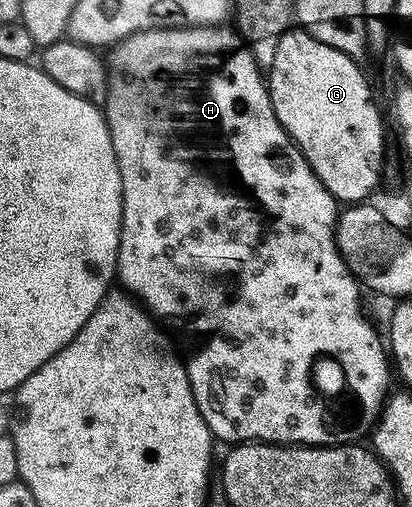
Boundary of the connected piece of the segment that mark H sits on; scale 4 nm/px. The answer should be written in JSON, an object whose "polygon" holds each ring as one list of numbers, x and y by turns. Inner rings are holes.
{"polygon":[[222,24,184,25,181,29,146,29,140,33,129,35,125,40,120,41,118,45,110,50,111,58,109,56,106,58,105,64,108,75,107,100,102,102,101,108,104,117,107,118,109,135,113,139,113,151,117,155,117,167,121,171,121,191,123,192,119,254,115,264,117,281,156,321,166,326,178,338,181,345,181,340,183,340,184,346,182,345,182,348,185,350,189,387,193,387,193,399,197,403,197,411,201,415,201,419,205,419,205,423,209,427,214,440,228,443,267,442,275,445,350,445,366,438,374,430,379,414,383,411,384,404,389,396,389,390,392,388,392,386,390,387,391,377,393,381,393,365,389,360,389,349,381,333,378,333,371,326,370,319,363,314,363,301,359,298,361,286,349,271,349,267,335,242,335,225,339,221,341,212,335,196,321,183,321,179,317,179,317,175,309,167,305,155,301,155,301,151,293,143,293,139,287,134,285,127,281,127,281,123,273,111,273,103,267,90,264,70,256,63,255,57,251,54,250,49,247,48,242,36,234,28,231,28,232,30,227,28,226,24]]}

